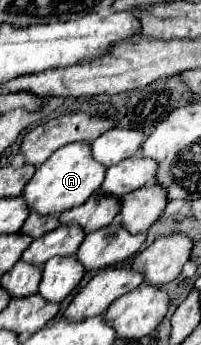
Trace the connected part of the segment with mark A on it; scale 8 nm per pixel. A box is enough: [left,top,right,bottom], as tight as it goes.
[23,142,107,214]

